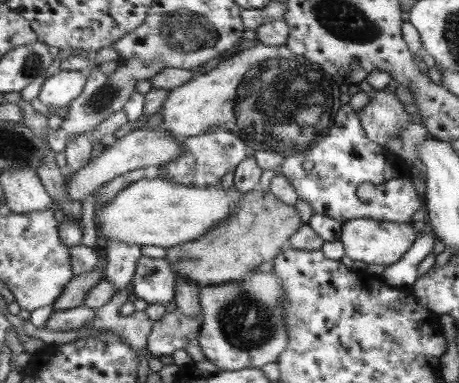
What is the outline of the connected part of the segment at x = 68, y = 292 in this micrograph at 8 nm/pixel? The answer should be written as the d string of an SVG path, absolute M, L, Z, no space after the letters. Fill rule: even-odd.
M96 265L95 271L74 276L63 294L54 302L54 311L65 311L85 305L89 291L101 280L101 265Z

